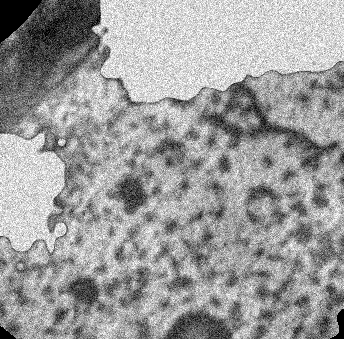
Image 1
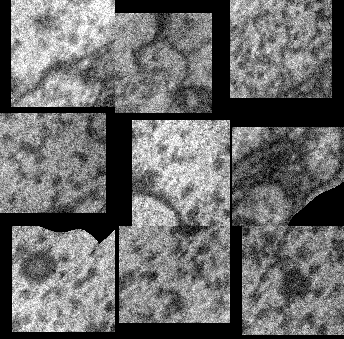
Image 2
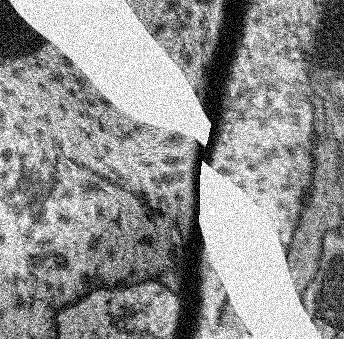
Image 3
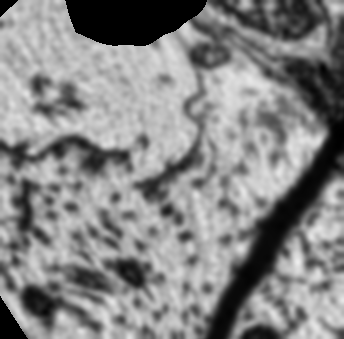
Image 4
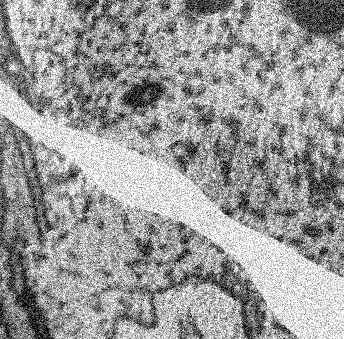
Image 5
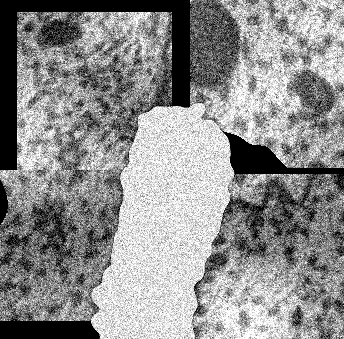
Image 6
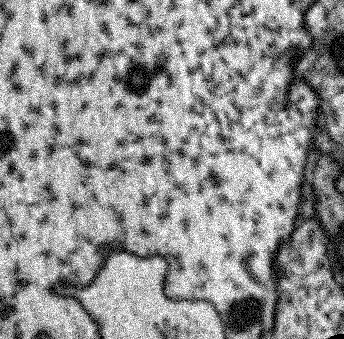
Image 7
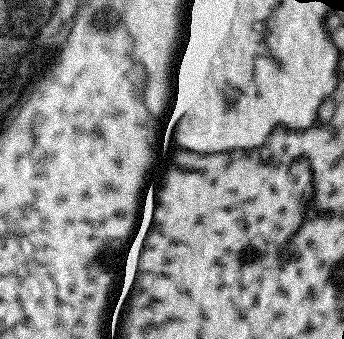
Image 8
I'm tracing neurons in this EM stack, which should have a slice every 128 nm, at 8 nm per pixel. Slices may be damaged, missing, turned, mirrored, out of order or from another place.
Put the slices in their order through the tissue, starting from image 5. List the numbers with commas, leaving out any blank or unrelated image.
5, 6, 3, 1, 8, 4, 2, 7

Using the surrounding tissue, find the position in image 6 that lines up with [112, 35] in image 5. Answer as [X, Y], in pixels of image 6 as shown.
[62, 109]

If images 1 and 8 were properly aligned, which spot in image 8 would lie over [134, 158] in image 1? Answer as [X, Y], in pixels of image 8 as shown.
[86, 227]

